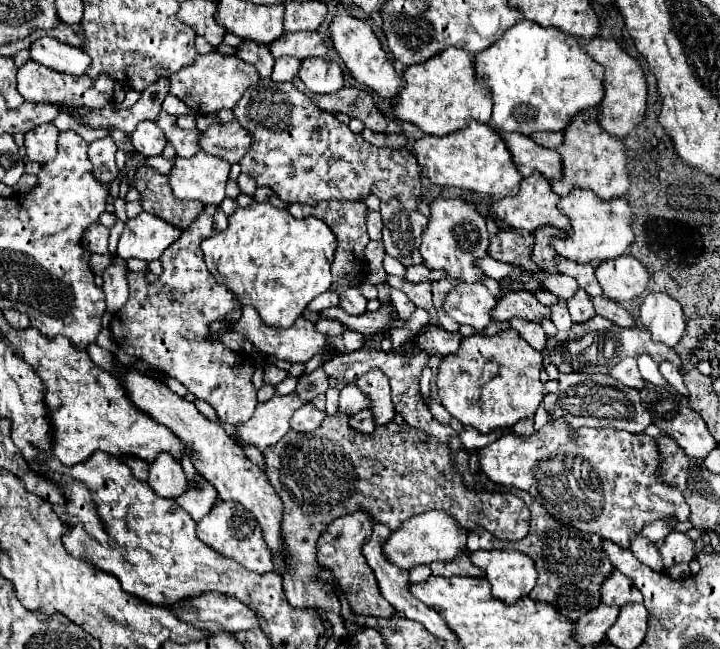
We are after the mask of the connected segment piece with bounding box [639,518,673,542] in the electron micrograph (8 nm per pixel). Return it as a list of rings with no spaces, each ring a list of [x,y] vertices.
[[[665,518],[665,520],[659,520],[659,522],[647,524],[639,534],[645,536],[645,538],[649,538],[651,542],[657,542],[657,540],[663,540],[671,530],[673,530],[673,524]]]

